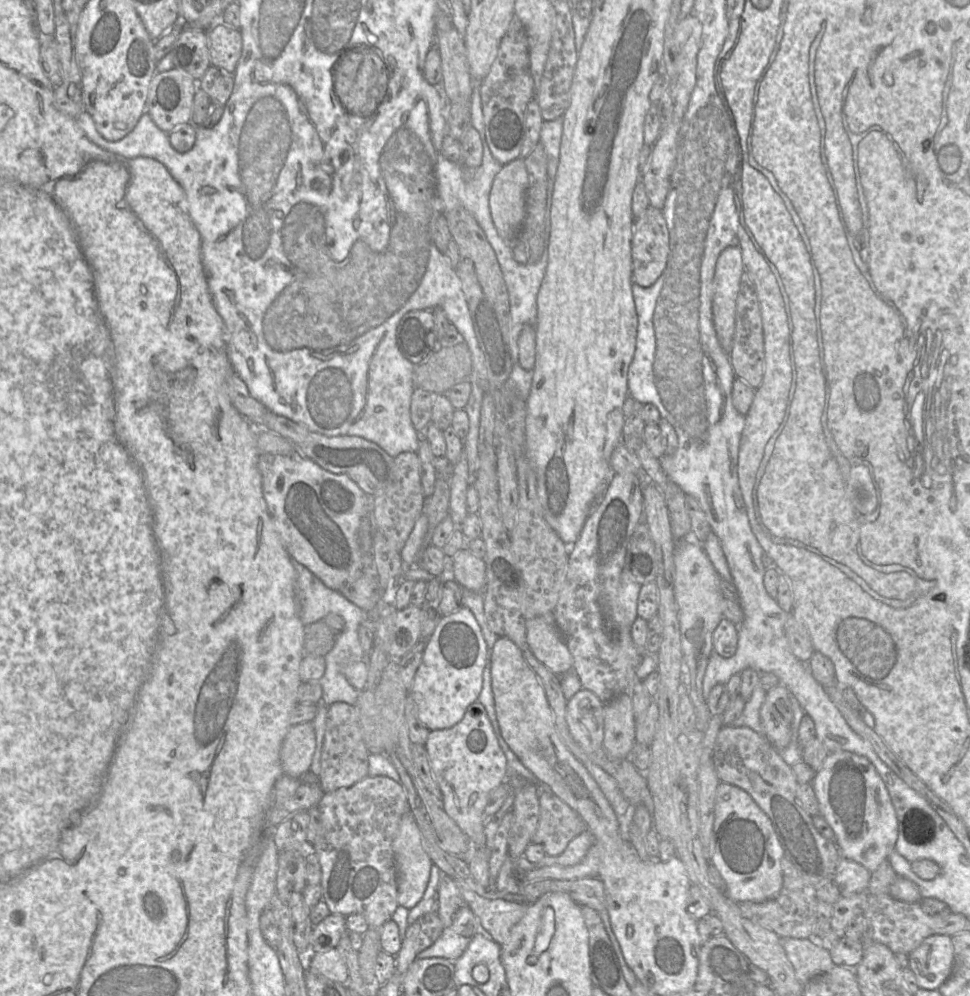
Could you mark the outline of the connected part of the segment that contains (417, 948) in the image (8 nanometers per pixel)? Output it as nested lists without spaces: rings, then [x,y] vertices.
[[[436,912],[427,913],[410,924],[402,938],[401,949],[395,955],[396,972],[405,973],[417,955],[433,945],[444,929]]]

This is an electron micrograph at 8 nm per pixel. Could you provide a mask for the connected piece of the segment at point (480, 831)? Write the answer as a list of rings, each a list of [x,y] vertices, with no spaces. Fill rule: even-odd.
[[[479,702],[472,703],[462,720],[451,728],[430,731],[424,745],[432,773],[439,785],[446,813],[469,836],[477,849],[486,847],[484,814],[489,796],[508,778],[506,757],[491,721]]]

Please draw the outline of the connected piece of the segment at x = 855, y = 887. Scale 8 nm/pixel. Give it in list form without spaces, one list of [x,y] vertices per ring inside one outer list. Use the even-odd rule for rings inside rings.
[[[841,858],[833,874],[833,880],[839,888],[840,895],[847,897],[866,891],[870,876],[871,872],[863,865]]]

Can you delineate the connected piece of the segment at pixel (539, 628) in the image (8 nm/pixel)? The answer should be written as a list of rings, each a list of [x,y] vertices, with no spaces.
[[[552,613],[526,621],[526,639],[533,655],[555,675],[570,672],[573,658]]]

